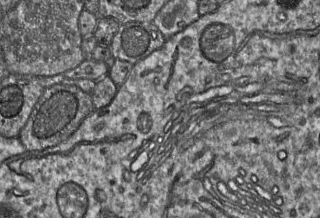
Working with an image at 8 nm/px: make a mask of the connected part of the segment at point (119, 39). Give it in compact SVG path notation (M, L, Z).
M128 22L120 24L110 44L113 57L133 65L160 49L166 37L151 23Z

